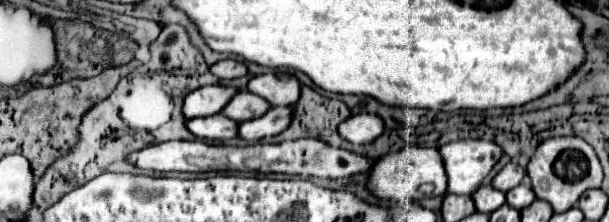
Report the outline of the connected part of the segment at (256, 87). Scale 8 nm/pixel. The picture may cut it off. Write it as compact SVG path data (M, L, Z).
M264 73L250 79L248 91L266 99L272 107L286 107L298 101L300 83L290 73L276 73L276 77L274 73Z

